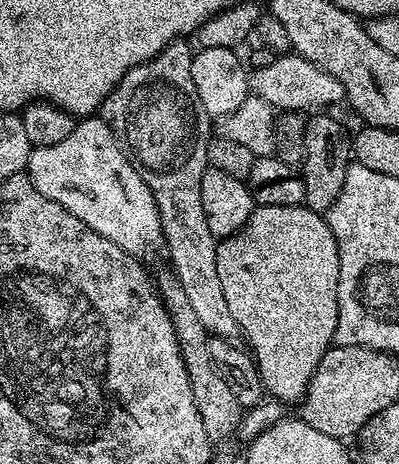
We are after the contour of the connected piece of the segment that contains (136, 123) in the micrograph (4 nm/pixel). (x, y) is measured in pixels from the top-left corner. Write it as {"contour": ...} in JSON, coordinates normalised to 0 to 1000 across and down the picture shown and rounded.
{"contour":[[[464,86],[439,88],[378,129],[328,147],[263,209],[248,246],[283,278],[343,364],[361,375],[363,394],[388,422],[409,526],[419,539],[424,534],[424,552],[434,560],[429,580],[449,612],[459,612],[459,629],[469,629],[469,647],[489,681],[499,681],[526,722],[581,731],[596,718],[589,681],[579,681],[579,664],[569,664],[569,644],[559,640],[559,621],[549,614],[549,586],[539,586],[546,515],[534,511],[529,491],[519,491],[519,466],[509,466],[509,431],[499,414],[509,371],[524,358],[519,310],[529,295],[529,256],[519,233],[509,233],[509,216],[499,216],[499,198],[489,198],[489,172],[479,172],[486,110],[474,108],[474,95]]]}

